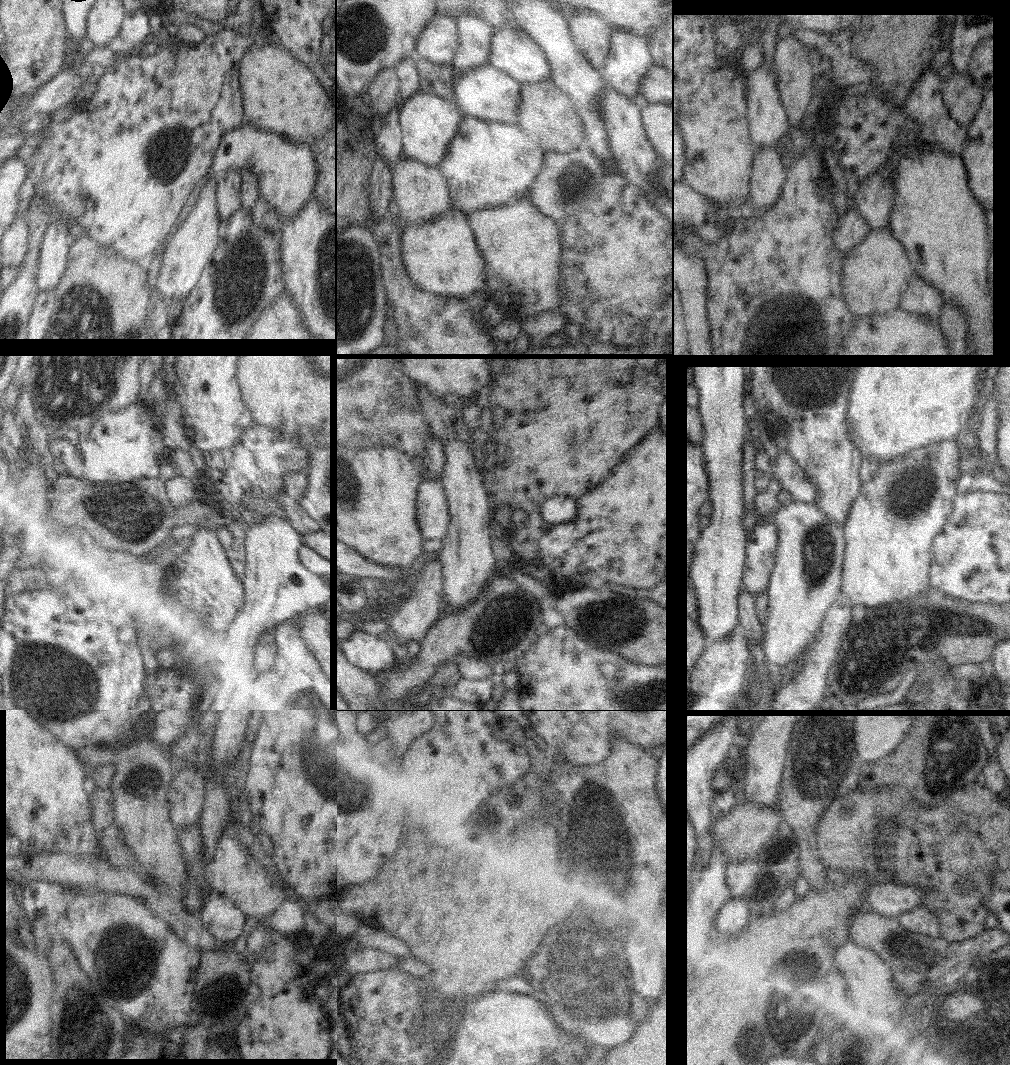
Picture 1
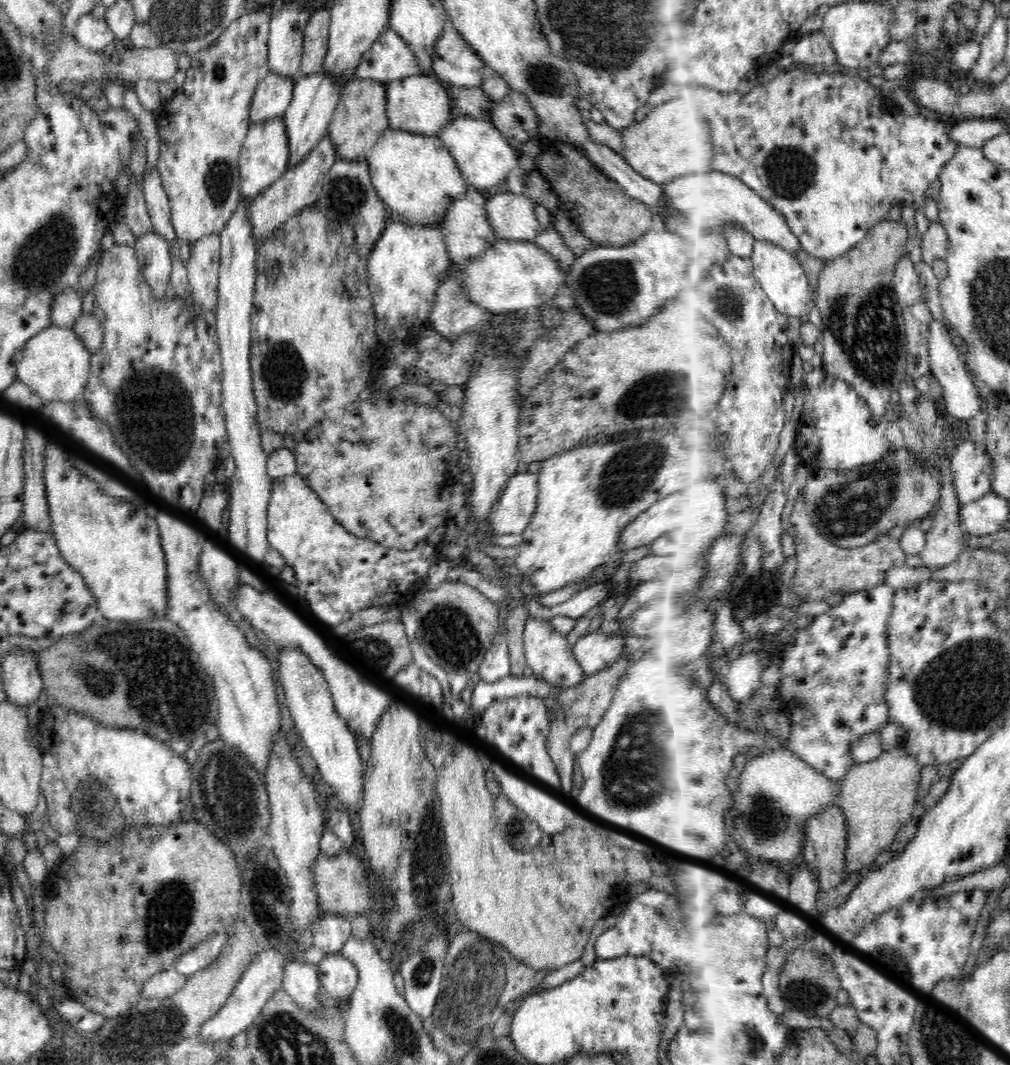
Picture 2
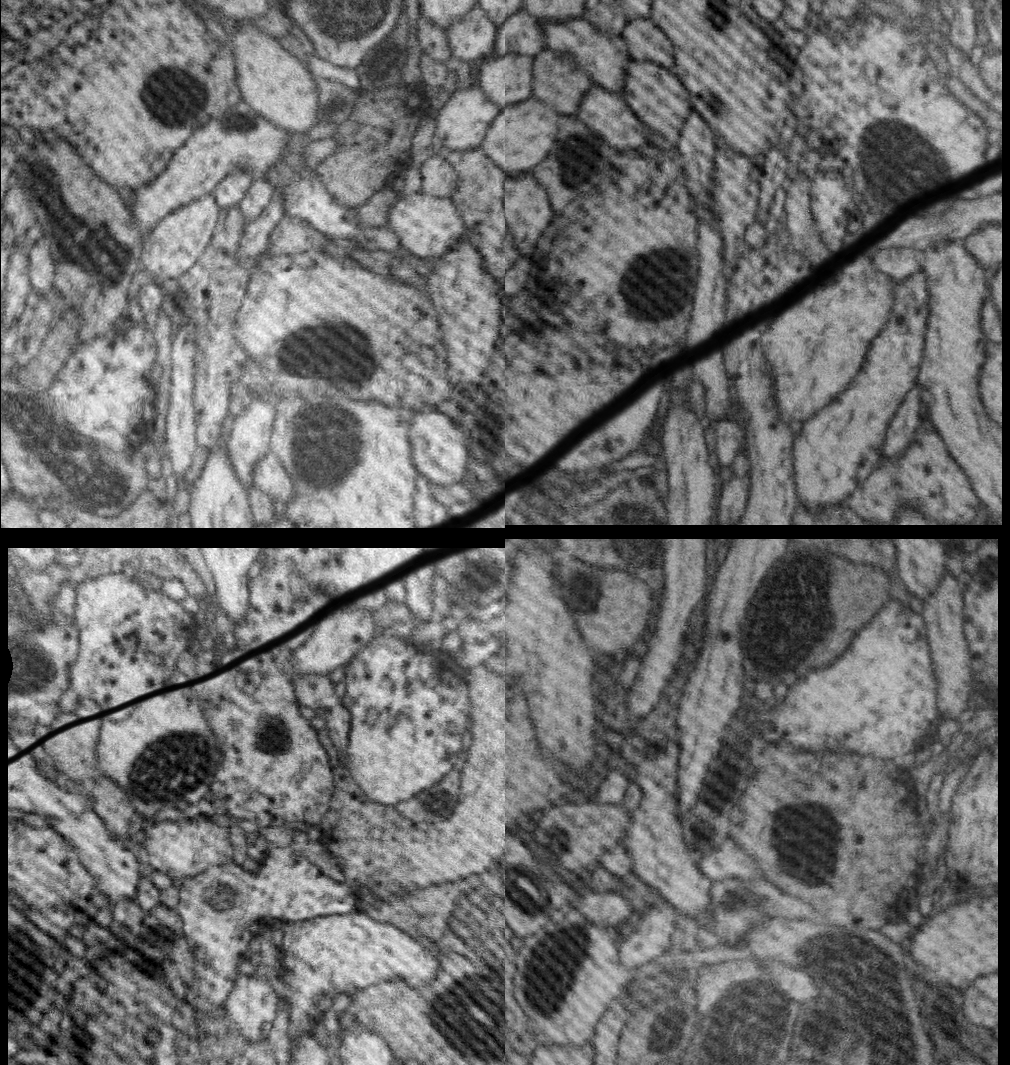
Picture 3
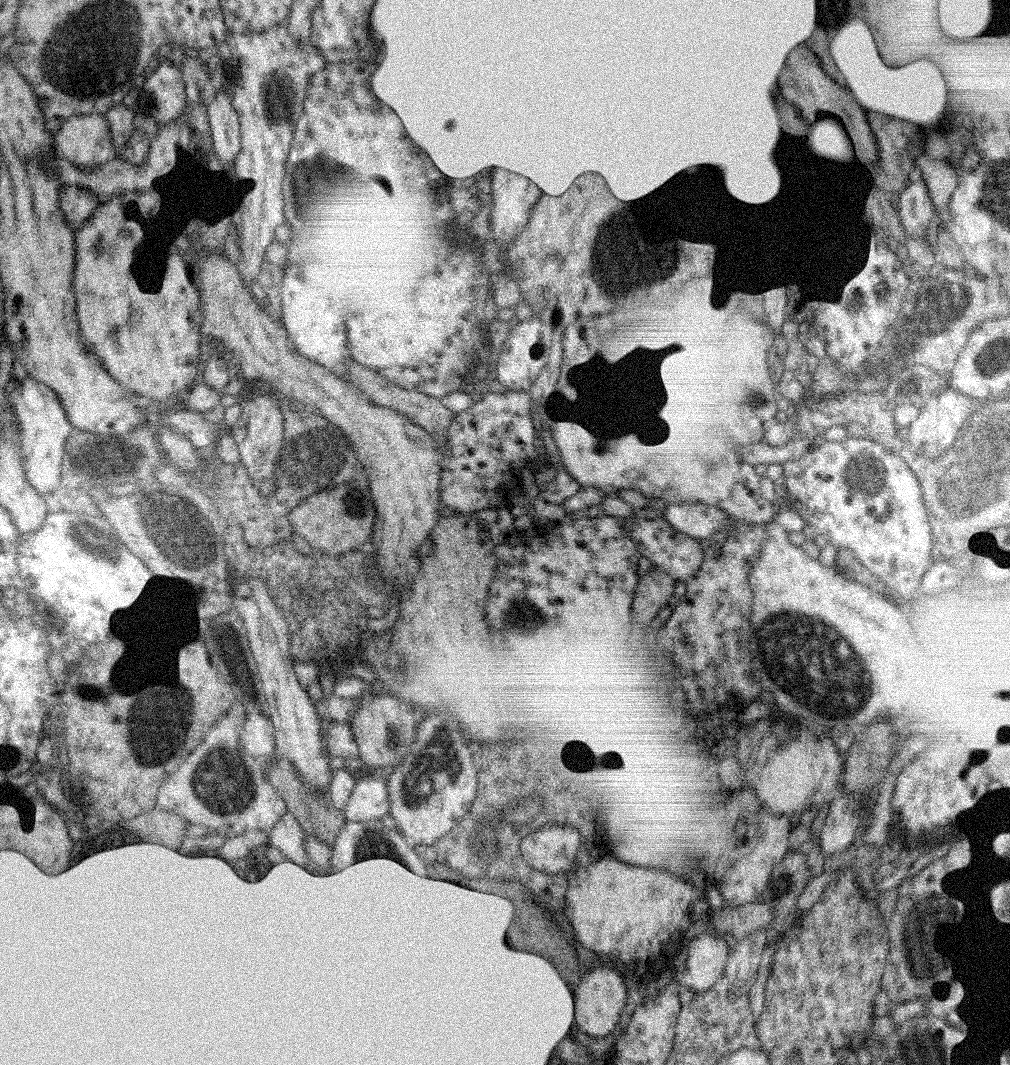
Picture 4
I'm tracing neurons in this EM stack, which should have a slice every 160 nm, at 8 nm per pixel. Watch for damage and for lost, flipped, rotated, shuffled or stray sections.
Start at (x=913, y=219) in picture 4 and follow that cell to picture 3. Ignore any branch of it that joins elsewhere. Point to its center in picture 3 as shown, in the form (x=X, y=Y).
(x=41, y=260)

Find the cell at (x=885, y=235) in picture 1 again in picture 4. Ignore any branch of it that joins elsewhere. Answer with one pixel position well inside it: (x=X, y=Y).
(x=88, y=141)

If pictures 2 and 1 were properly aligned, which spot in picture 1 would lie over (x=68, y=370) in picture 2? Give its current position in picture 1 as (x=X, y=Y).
(x=866, y=286)

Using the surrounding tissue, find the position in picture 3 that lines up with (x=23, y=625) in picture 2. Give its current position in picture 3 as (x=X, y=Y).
(x=925, y=518)

